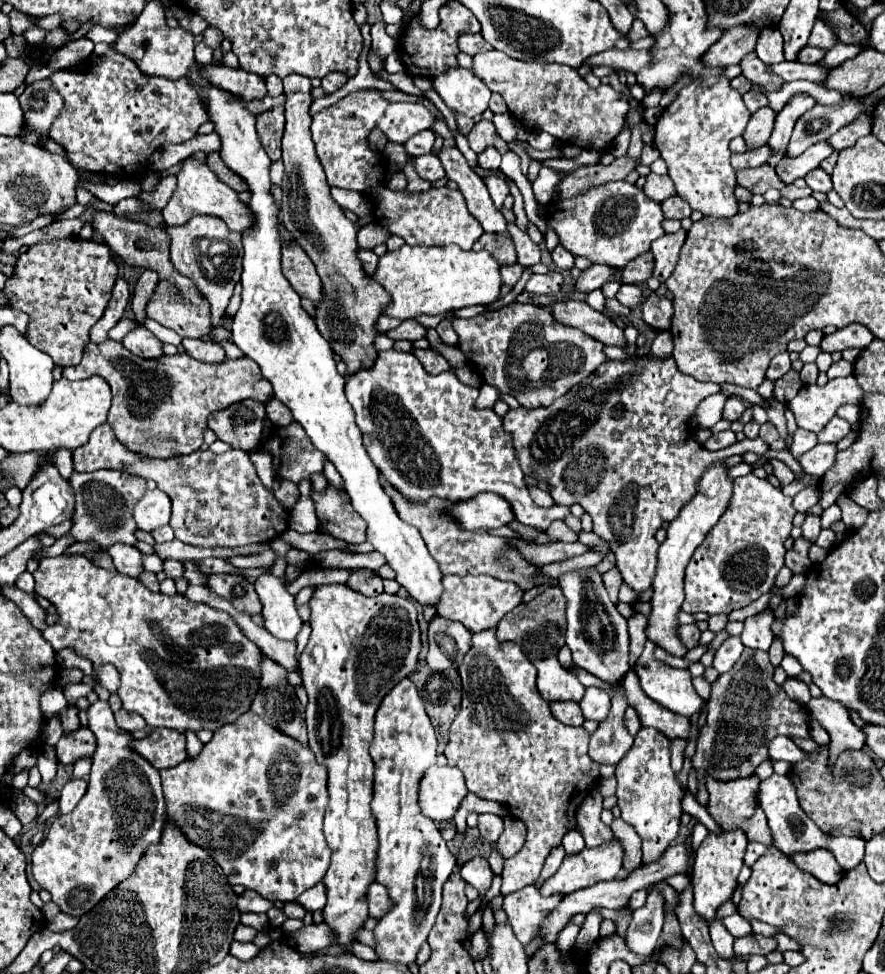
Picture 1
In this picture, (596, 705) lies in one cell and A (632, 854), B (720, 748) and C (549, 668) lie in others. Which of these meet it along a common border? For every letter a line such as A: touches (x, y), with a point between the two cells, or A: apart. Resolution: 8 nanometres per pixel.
A: apart
B: apart
C: touches (583, 696)

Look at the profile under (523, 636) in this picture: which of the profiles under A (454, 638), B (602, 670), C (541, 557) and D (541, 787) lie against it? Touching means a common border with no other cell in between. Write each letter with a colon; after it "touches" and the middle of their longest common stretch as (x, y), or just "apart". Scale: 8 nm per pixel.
A: apart
B: touches (565, 612)
C: apart
D: touches (514, 642)

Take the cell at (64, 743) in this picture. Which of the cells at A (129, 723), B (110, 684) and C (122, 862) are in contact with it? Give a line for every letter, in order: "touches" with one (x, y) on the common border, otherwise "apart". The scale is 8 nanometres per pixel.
A: apart
B: apart
C: touches (95, 740)

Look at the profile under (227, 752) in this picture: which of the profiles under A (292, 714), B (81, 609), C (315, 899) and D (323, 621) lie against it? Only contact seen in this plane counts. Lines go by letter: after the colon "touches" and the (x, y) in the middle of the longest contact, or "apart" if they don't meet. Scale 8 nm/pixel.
A: touches (277, 728)
B: touches (230, 722)
C: touches (308, 888)
D: touches (325, 808)

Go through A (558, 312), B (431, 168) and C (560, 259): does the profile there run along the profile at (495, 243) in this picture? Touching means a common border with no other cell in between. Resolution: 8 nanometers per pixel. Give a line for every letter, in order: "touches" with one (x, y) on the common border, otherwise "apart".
A: apart
B: apart
C: apart

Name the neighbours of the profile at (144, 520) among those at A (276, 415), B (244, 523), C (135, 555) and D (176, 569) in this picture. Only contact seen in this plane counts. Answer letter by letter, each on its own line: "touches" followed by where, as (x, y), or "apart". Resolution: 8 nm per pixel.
A: apart
B: touches (170, 502)
C: apart
D: apart

